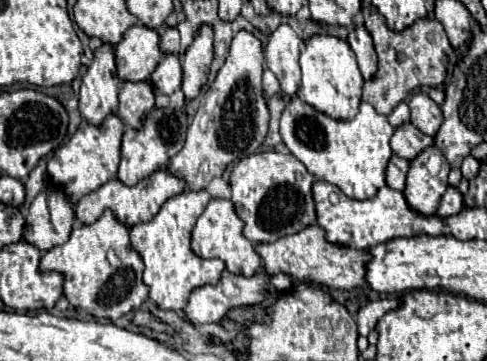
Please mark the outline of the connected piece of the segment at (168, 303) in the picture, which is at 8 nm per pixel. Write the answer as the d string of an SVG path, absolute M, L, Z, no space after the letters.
M188 191L176 195L162 205L162 209L154 219L134 225L130 229L130 241L146 265L144 283L150 287L150 299L162 309L180 311L182 303L186 303L186 295L190 295L190 287L214 285L218 283L222 271L226 269L224 261L202 259L190 247L192 229L208 201L210 195L206 191Z

